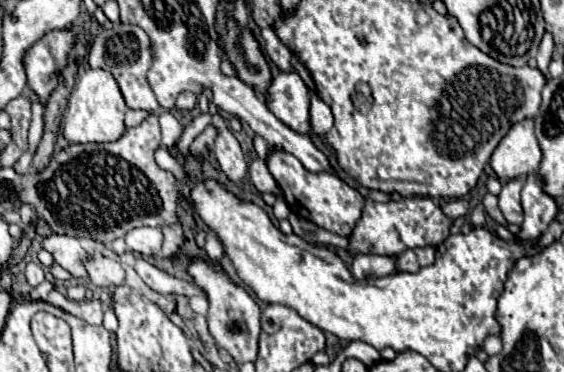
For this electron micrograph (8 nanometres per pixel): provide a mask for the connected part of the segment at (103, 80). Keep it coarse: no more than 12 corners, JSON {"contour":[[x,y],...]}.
{"contour":[[84,69],[62,119],[68,143],[124,135],[128,107],[104,69]]}

